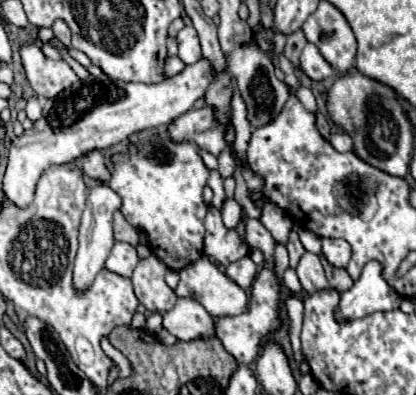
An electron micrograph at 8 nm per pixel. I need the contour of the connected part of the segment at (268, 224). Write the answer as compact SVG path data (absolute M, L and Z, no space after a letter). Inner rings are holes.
M266 202L262 206L262 220L260 222L272 234L272 238L278 244L286 244L288 242L288 234L292 232L292 222L290 222L290 216L282 208Z

